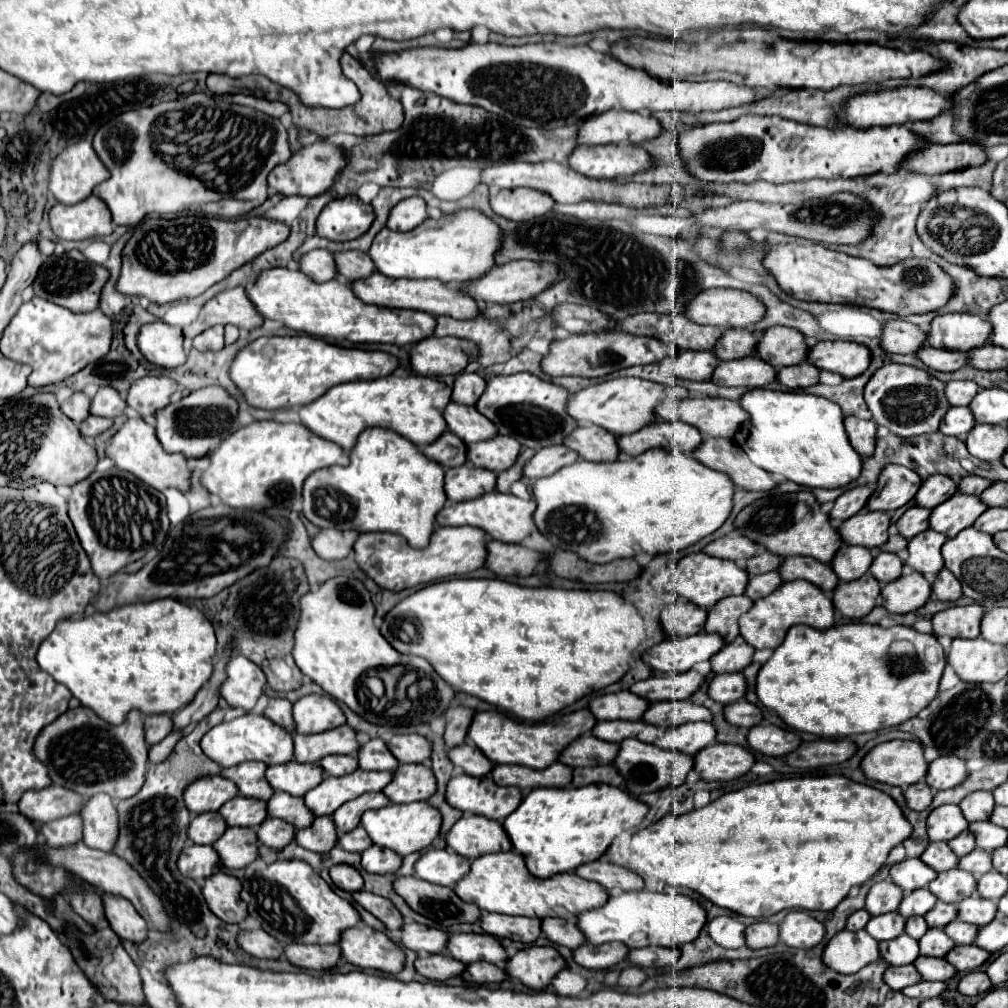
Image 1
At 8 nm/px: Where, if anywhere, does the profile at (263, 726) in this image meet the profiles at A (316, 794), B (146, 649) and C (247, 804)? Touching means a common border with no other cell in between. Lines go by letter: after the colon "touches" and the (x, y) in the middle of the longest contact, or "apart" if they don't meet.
A: apart
B: apart
C: apart

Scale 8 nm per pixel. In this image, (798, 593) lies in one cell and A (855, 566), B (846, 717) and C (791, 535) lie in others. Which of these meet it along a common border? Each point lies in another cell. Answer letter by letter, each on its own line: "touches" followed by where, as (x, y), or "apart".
A: apart
B: touches (802, 624)
C: apart

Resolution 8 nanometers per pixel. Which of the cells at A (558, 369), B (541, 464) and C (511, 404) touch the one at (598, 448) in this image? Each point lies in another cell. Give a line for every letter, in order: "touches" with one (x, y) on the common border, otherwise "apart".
A: apart
B: touches (573, 449)
C: touches (569, 434)

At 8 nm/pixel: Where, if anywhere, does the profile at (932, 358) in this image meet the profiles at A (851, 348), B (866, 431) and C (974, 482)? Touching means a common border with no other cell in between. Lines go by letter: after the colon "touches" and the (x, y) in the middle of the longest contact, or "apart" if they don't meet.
A: apart
B: apart
C: apart

